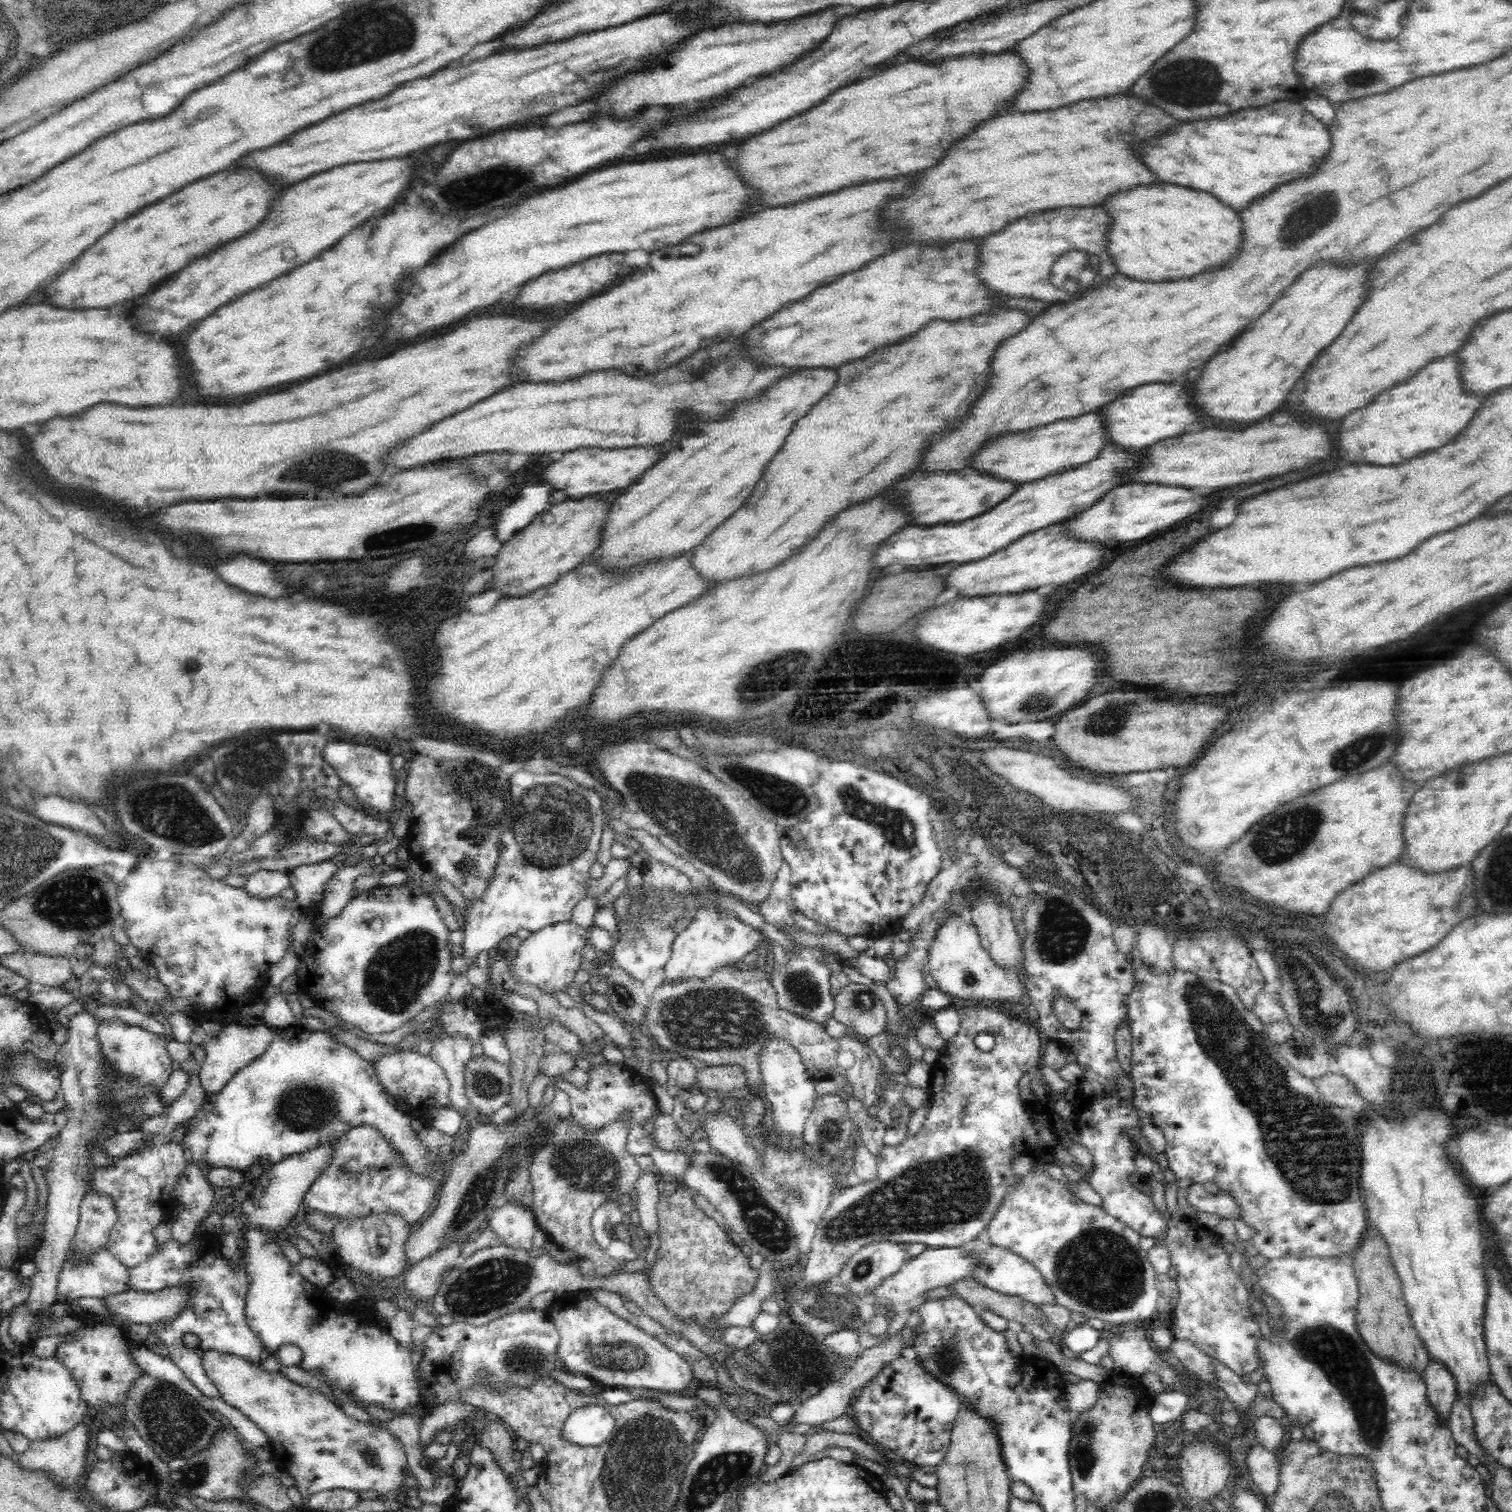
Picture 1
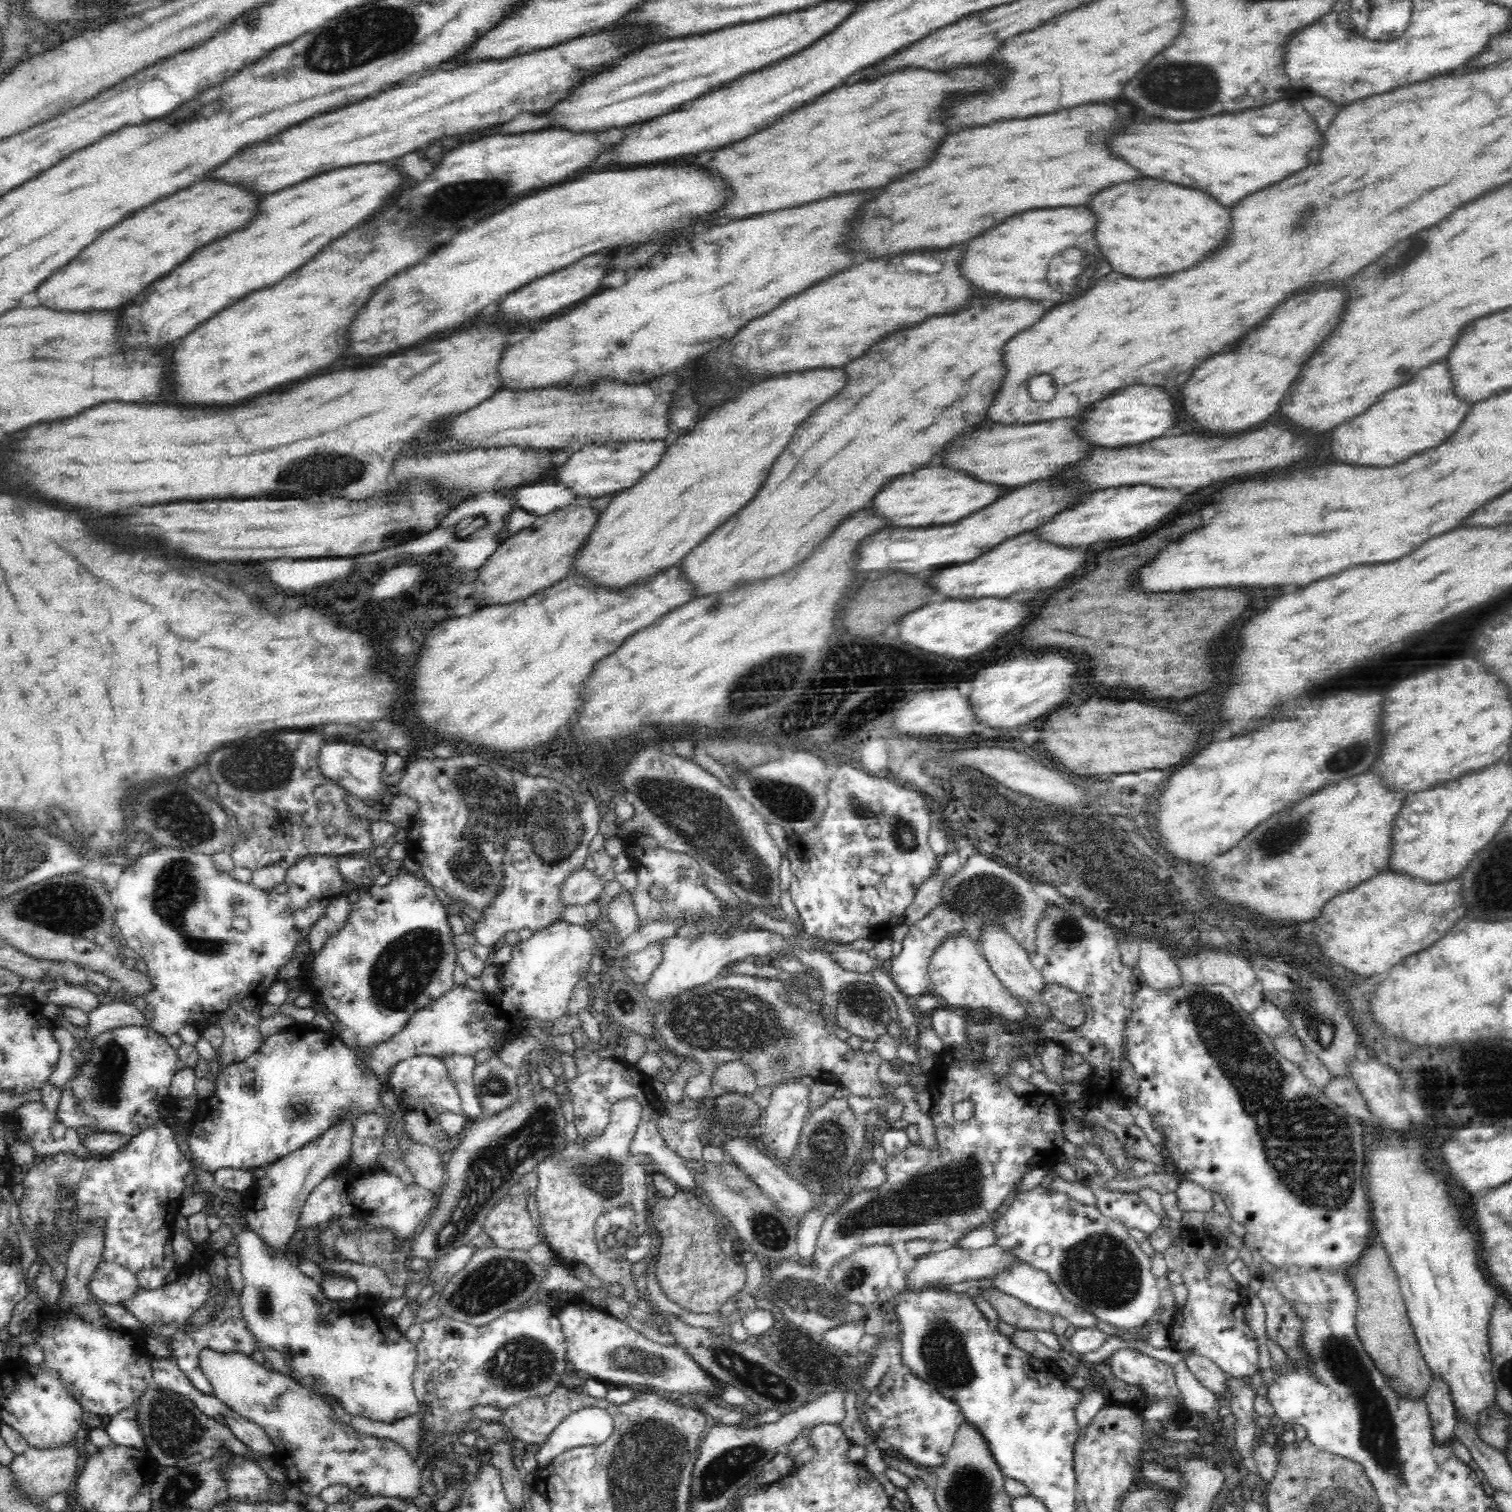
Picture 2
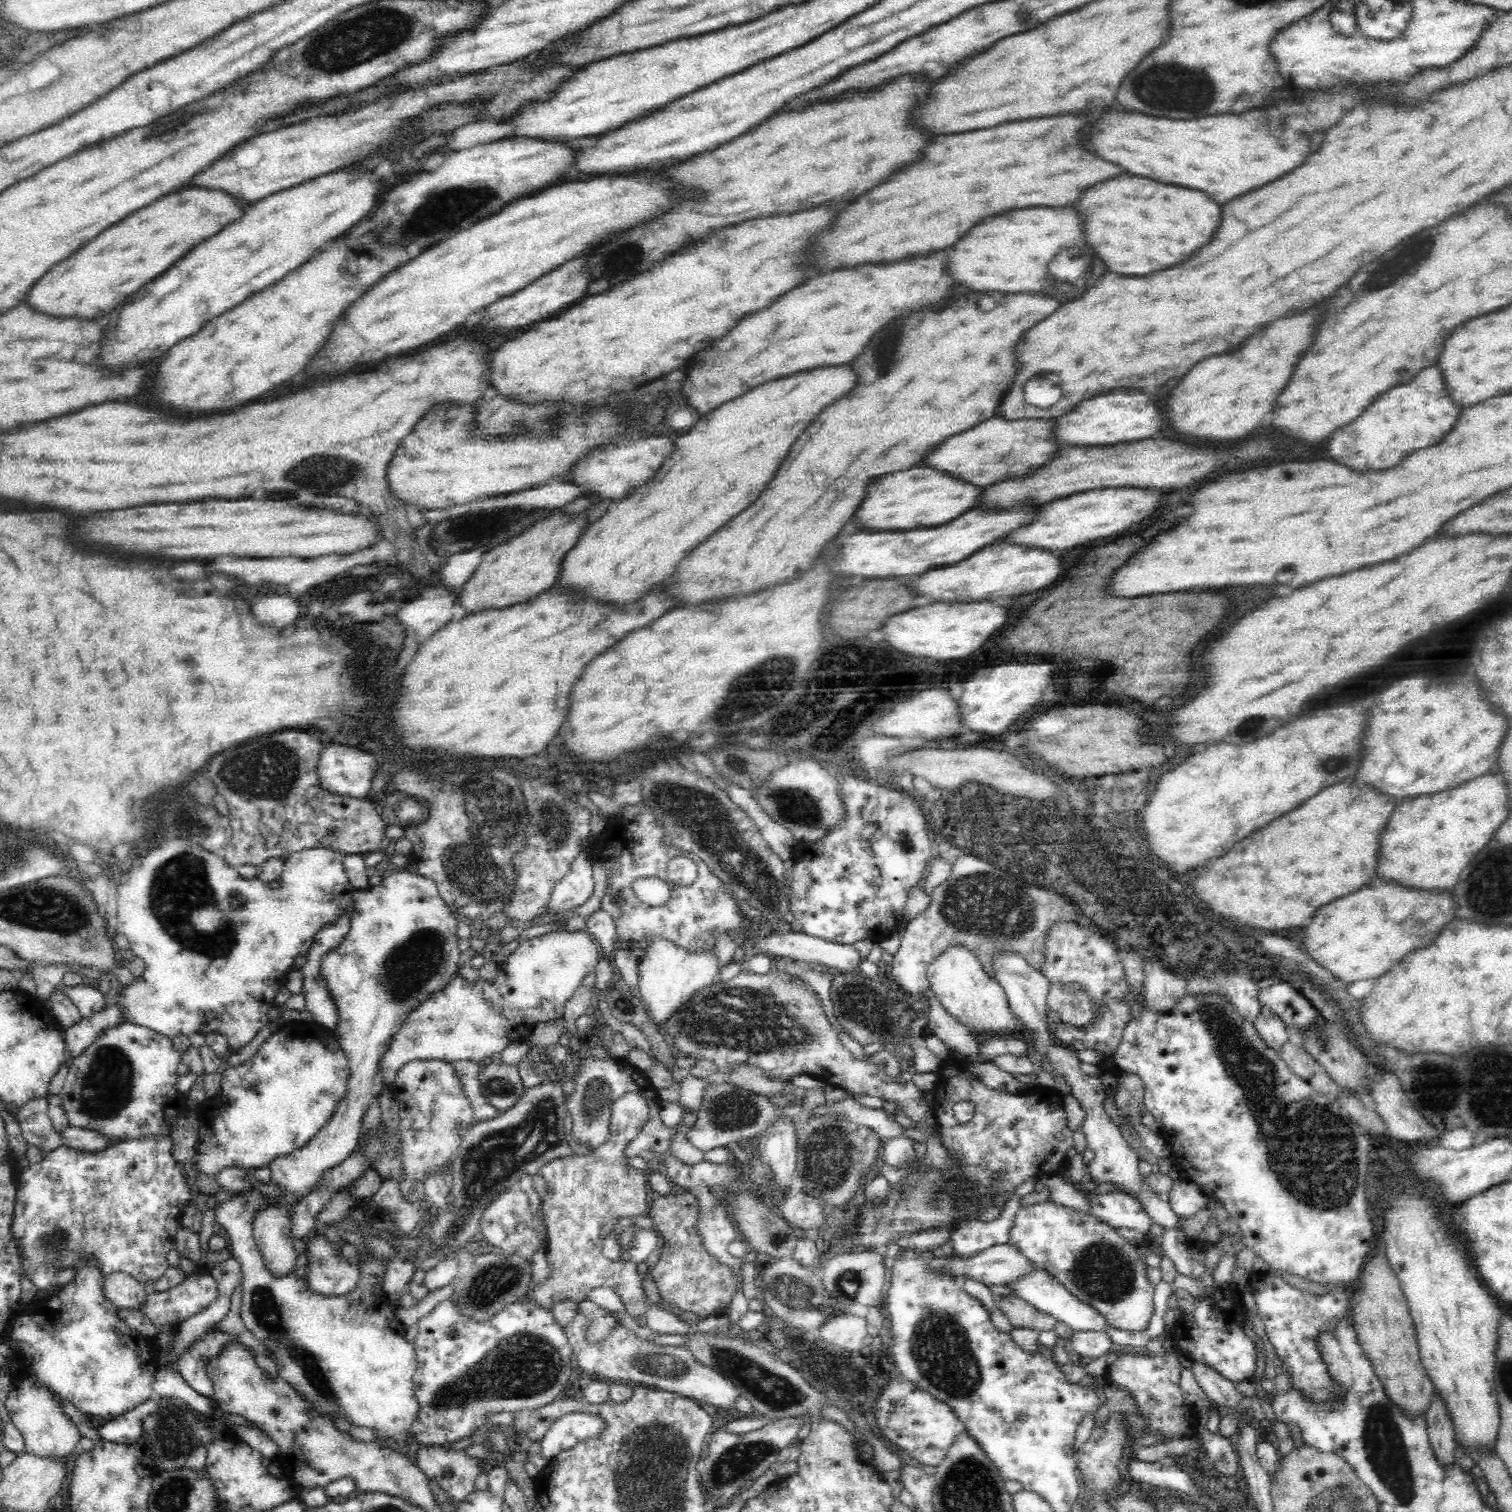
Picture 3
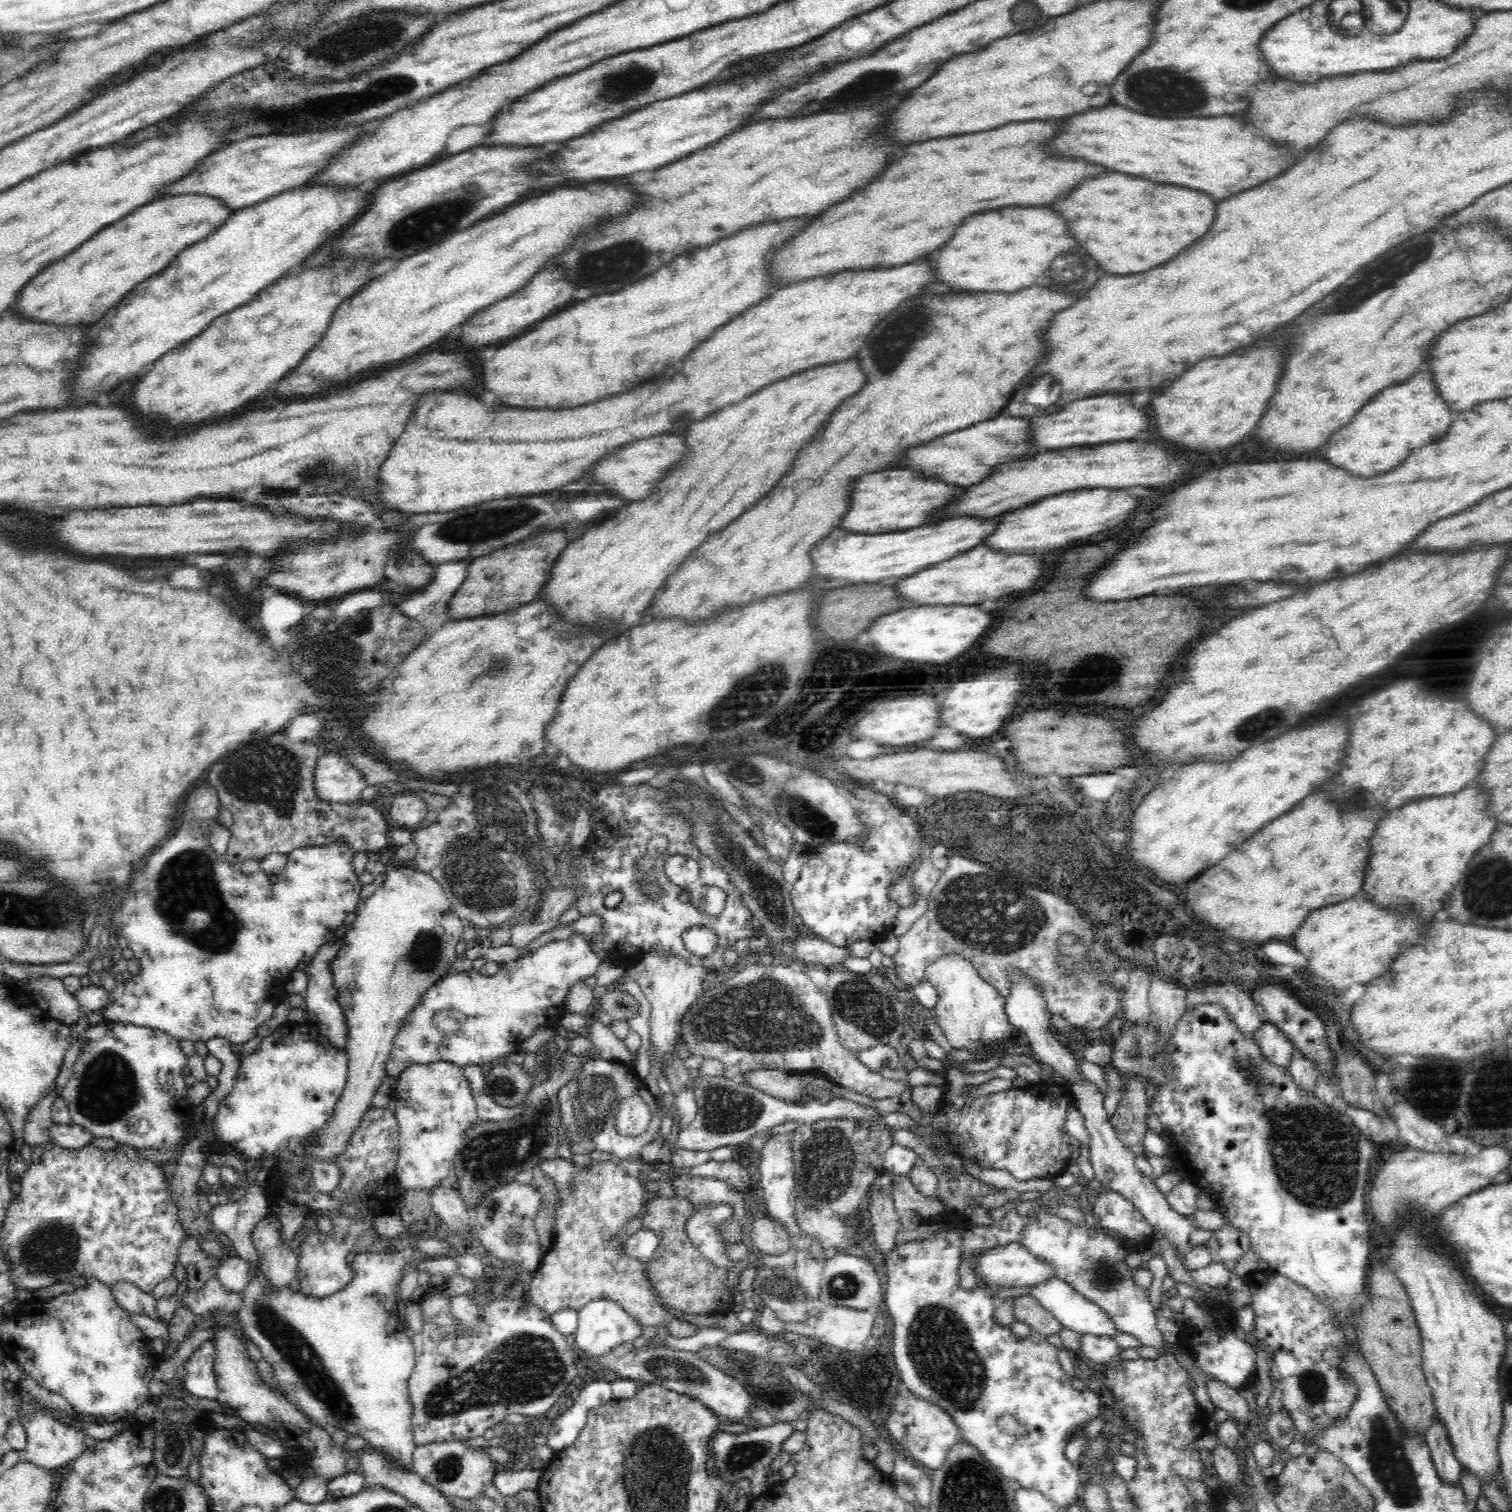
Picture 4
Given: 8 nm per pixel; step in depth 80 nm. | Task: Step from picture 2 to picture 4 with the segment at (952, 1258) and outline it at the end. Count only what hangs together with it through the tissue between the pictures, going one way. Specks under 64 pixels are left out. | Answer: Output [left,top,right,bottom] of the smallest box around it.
[977,1242,1056,1289]

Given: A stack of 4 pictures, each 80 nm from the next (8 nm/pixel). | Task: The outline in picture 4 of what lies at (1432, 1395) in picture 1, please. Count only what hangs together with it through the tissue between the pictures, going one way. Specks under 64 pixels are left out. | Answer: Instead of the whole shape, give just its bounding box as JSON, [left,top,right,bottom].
[1425,1418,1462,1483]

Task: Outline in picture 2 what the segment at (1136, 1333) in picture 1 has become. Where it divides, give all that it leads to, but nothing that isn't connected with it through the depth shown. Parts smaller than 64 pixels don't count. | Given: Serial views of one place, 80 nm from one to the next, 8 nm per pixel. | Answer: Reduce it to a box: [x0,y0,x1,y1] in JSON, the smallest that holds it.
[1109,1348,1187,1430]

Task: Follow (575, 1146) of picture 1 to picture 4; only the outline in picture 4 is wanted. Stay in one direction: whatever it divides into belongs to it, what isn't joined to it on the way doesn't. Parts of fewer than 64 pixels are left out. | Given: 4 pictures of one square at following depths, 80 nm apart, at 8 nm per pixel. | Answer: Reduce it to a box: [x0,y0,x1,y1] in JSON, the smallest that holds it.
[531,1096,701,1338]

